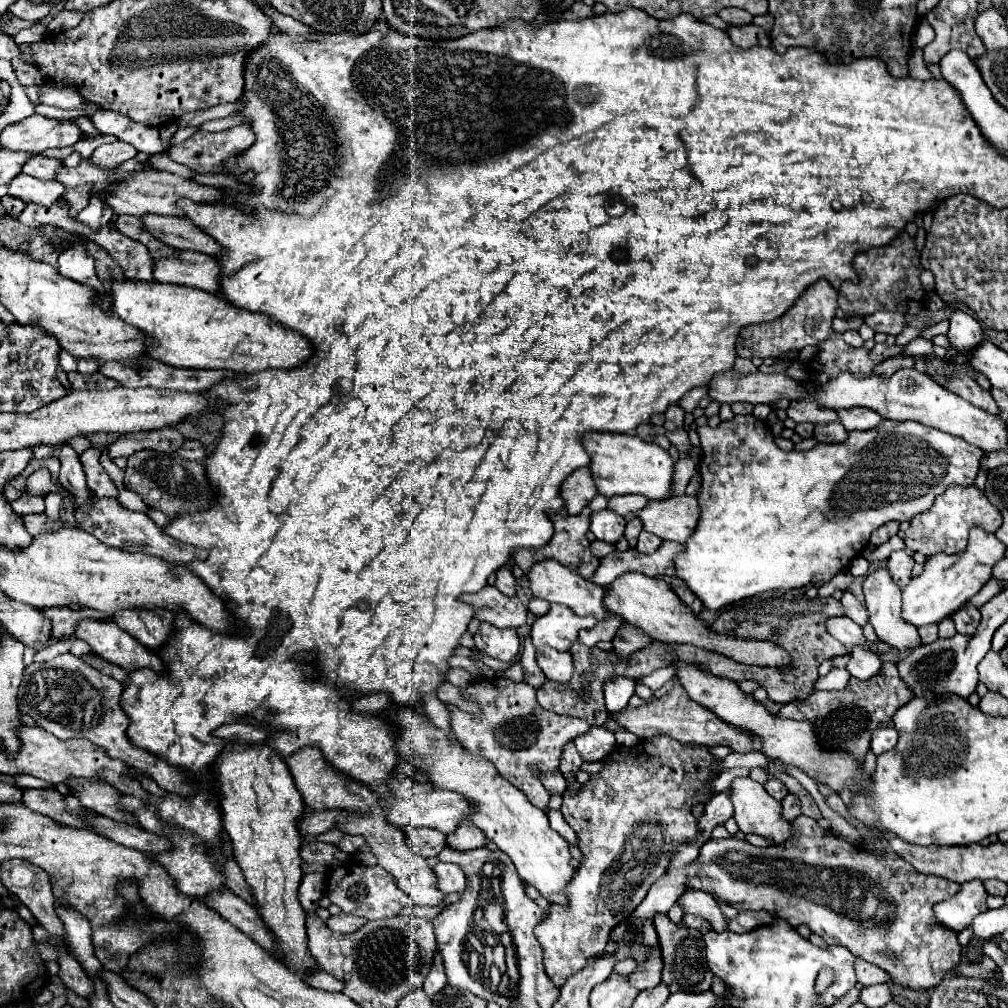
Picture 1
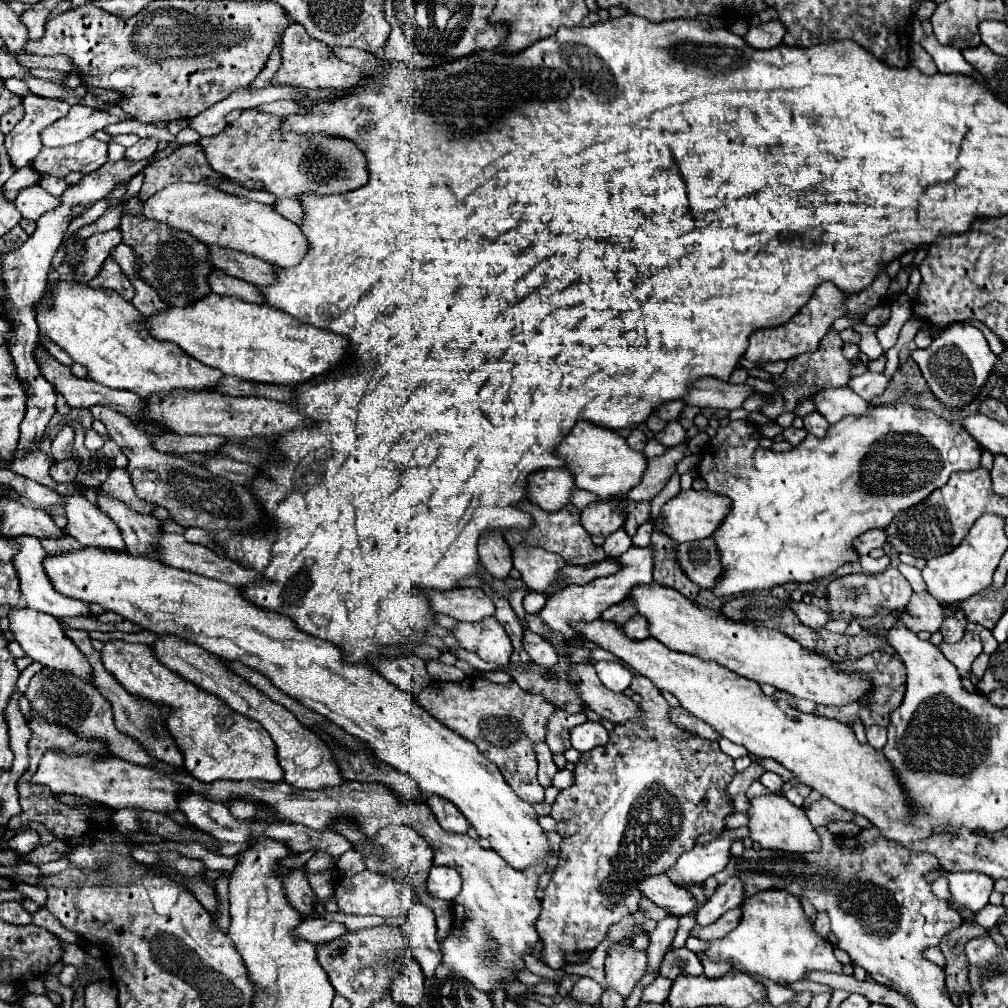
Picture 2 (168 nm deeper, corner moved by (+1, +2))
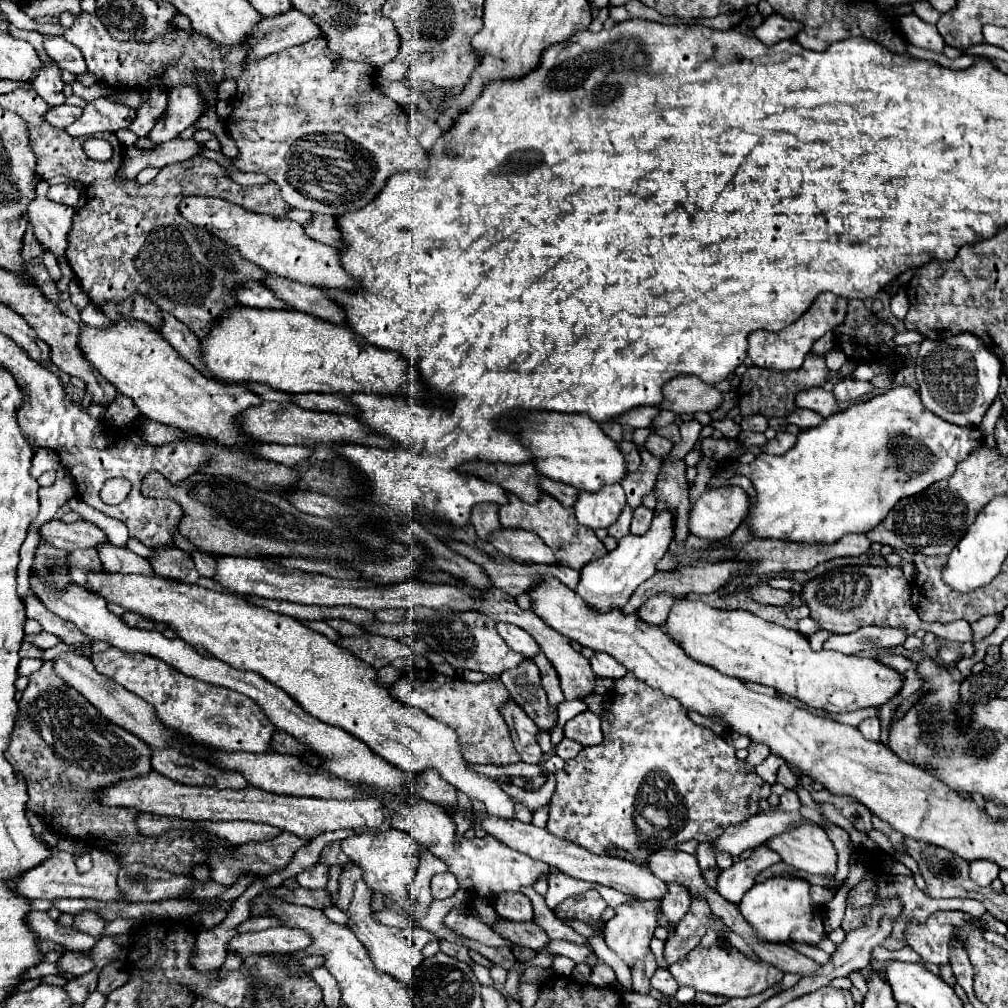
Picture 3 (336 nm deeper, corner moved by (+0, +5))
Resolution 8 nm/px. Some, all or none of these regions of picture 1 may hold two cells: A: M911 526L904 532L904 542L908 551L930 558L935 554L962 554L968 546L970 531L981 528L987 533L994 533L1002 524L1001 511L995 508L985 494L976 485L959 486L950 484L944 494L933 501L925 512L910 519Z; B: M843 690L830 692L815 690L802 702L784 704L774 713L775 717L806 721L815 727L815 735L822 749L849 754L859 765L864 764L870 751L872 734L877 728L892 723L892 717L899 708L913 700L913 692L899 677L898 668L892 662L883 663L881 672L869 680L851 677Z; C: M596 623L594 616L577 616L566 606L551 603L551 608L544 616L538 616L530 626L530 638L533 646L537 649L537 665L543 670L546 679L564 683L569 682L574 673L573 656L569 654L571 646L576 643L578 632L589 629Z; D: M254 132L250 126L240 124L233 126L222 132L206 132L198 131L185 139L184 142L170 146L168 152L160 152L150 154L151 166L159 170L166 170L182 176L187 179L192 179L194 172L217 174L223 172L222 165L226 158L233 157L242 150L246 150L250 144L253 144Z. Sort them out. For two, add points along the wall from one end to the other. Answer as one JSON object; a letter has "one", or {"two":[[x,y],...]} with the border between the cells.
{"A":"one","B":"one","C":{"two":[[537,651],[544,646],[553,647],[559,651],[568,651]]},"D":{"two":[[167,152],[175,161],[184,164],[194,171]]}}

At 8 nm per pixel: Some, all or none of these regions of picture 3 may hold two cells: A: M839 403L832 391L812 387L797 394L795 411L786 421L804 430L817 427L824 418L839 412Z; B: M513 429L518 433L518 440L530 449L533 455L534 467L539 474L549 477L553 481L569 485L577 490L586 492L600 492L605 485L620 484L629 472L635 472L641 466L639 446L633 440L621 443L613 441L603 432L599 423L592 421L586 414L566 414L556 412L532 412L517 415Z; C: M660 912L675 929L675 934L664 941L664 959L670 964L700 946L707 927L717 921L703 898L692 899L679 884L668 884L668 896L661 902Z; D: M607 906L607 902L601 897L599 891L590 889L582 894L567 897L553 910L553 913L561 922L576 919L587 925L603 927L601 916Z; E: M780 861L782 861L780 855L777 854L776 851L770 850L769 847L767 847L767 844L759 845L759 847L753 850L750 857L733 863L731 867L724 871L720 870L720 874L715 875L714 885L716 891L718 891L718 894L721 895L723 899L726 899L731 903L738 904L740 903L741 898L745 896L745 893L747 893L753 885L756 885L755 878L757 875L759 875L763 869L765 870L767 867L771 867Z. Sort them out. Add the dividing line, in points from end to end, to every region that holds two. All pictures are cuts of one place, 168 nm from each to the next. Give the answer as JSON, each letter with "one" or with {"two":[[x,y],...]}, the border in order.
{"A":{"two":[[796,408],[809,408],[816,411],[823,418]]},"B":{"two":[[619,443],[618,446],[622,450],[629,471]]},"C":{"two":[[693,899],[687,912],[673,926]]},"D":"one","E":"one"}

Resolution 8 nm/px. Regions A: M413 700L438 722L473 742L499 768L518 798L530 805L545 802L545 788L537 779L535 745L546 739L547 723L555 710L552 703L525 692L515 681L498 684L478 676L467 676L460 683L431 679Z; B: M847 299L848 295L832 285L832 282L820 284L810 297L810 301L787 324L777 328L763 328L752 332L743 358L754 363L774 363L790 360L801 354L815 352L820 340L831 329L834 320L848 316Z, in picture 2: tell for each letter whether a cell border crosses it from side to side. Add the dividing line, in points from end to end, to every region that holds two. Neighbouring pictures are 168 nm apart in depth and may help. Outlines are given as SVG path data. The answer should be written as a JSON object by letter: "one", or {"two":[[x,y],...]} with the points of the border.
{"A":"one","B":"one"}

